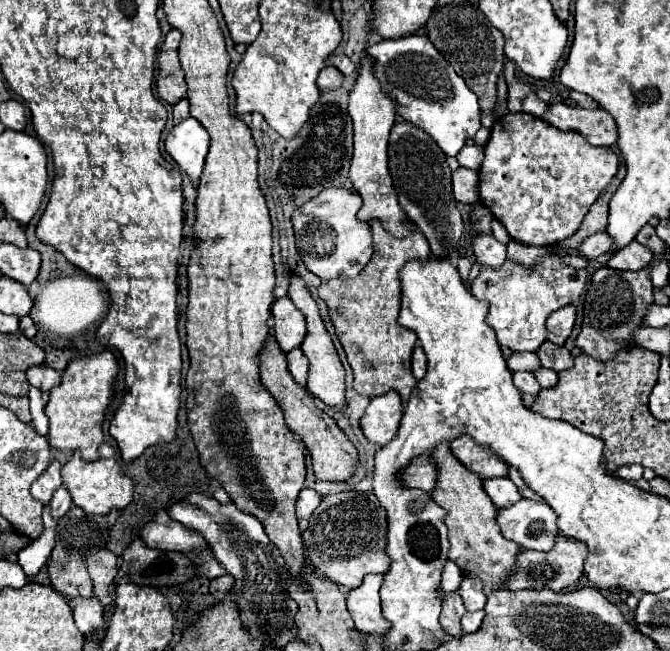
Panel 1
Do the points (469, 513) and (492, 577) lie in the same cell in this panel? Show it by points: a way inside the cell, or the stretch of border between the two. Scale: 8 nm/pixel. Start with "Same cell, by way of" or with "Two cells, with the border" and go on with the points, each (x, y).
Same cell, by way of (476, 547)

